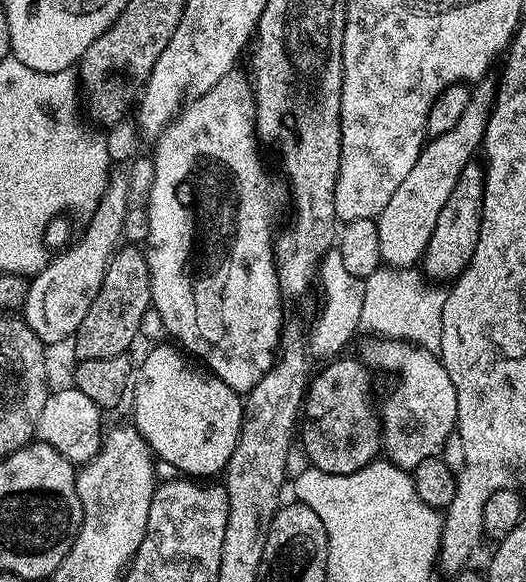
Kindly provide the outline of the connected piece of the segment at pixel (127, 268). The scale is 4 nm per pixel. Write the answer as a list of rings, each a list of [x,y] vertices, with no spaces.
[[[138,247],[118,248],[107,262],[104,279],[87,315],[73,337],[78,360],[111,358],[126,354],[140,334],[140,323],[150,308],[149,270],[144,252]]]

